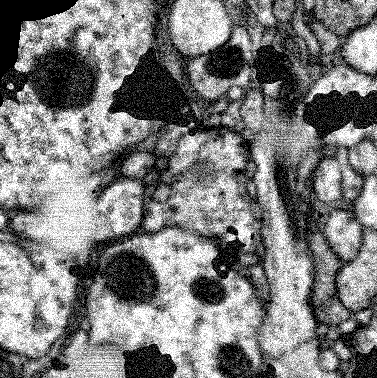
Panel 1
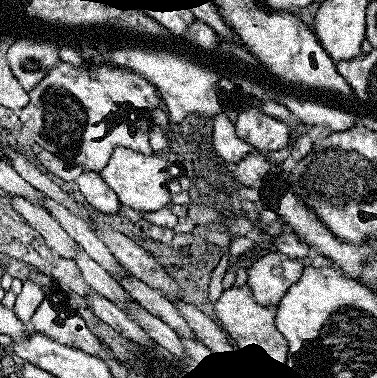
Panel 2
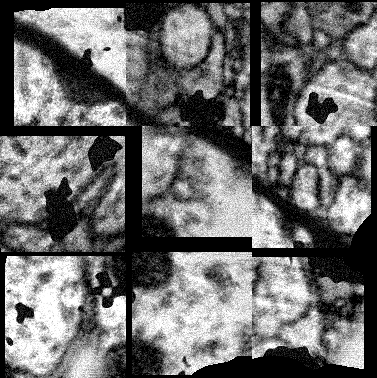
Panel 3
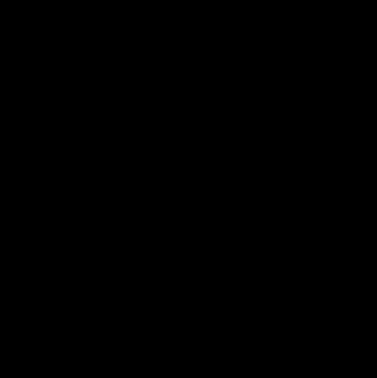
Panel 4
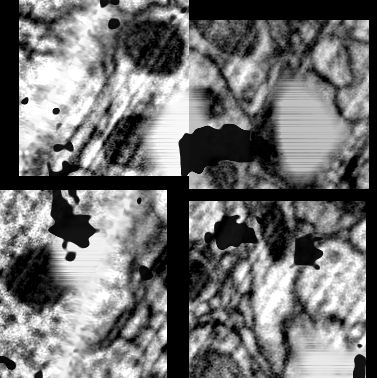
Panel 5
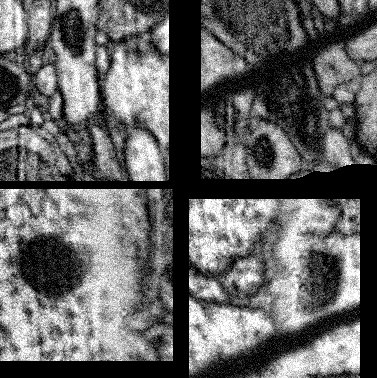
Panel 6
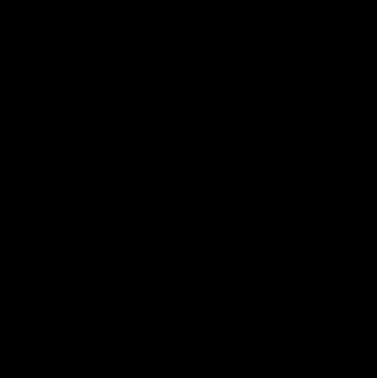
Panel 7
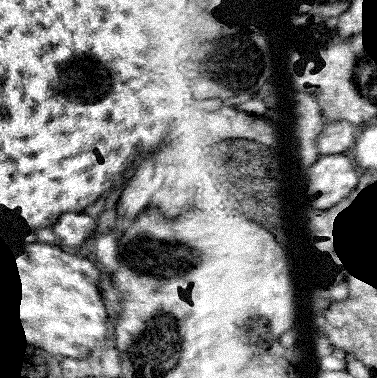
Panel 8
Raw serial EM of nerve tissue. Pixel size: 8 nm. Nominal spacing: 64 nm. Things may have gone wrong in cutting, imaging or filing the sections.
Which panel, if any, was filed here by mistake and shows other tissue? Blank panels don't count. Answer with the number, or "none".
2

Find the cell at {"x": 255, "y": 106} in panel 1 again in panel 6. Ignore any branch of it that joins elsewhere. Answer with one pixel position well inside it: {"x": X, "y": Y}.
{"x": 45, "y": 80}

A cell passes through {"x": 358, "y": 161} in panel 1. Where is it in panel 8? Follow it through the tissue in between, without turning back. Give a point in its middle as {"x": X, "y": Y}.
{"x": 338, "y": 138}

